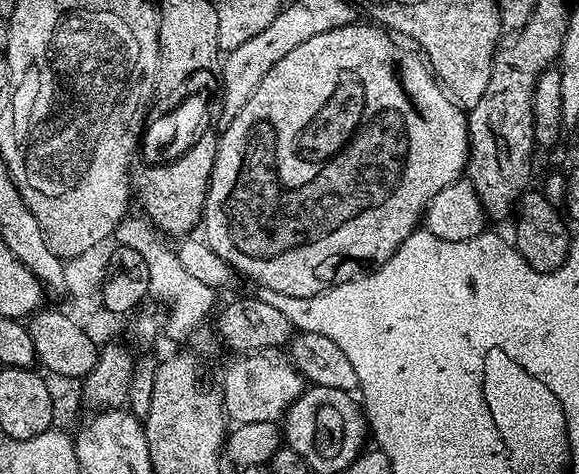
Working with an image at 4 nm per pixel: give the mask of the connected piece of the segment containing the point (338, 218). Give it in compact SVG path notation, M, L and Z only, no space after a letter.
M354 21L346 27L319 33L319 37L311 37L311 41L303 41L303 45L291 49L283 61L275 61L271 73L259 81L259 89L251 93L251 101L243 105L239 117L224 124L217 141L217 156L209 178L209 192L205 194L203 239L223 261L230 264L238 276L246 275L254 279L259 286L274 291L273 295L277 297L315 297L327 287L346 283L366 269L386 263L395 249L399 249L399 245L403 245L403 241L407 241L407 237L418 230L431 197L435 197L439 189L447 189L447 185L462 178L467 171L469 120L466 112L453 102L449 92L416 54L408 55L403 48L393 44L394 36L390 32L366 23Z

